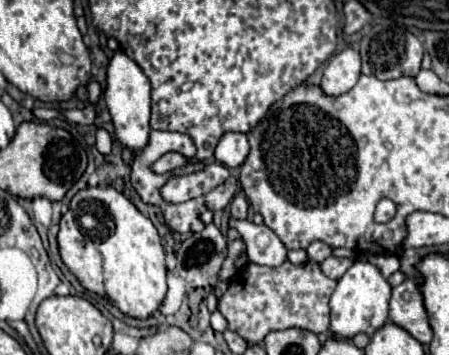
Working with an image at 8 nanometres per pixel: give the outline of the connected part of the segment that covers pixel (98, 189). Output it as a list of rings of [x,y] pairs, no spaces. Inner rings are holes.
[[[87,186],[71,198],[69,210],[61,216],[59,222],[57,244],[63,264],[75,274],[81,286],[112,300],[123,314],[133,318],[149,318],[155,310],[159,310],[167,294],[167,266],[161,236],[157,234],[151,220],[143,216],[129,198],[125,198],[112,186]]]

